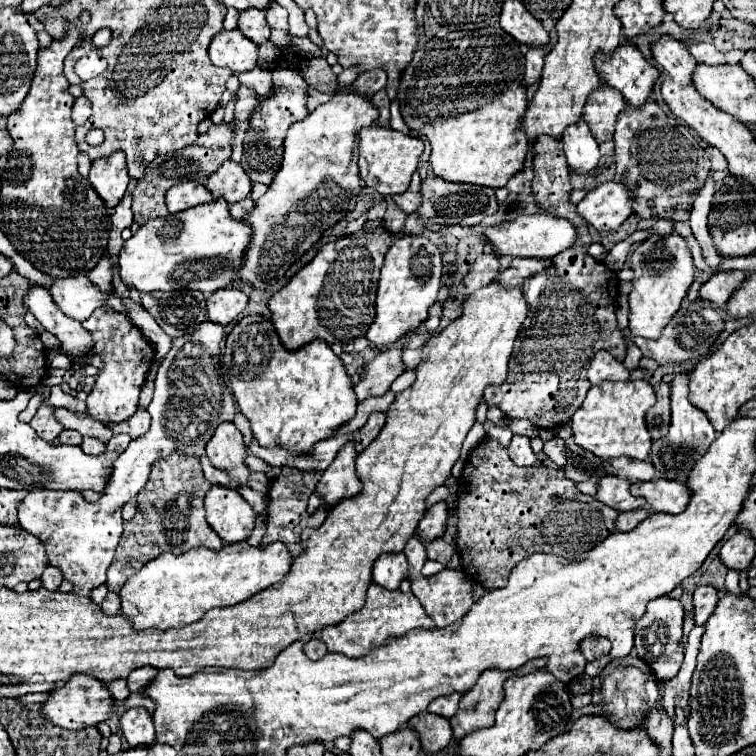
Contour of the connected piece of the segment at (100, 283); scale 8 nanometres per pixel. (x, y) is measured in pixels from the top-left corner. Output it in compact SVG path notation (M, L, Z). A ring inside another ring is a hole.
M105 253L105 257L101 257L101 261L97 263L97 269L93 269L93 273L87 273L87 279L97 285L101 289L101 293L109 295L113 291L113 265L111 265L111 259L109 255Z

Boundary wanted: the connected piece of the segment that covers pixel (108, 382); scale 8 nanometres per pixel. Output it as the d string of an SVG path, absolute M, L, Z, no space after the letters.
M99 307L85 323L83 327L93 337L93 353L97 353L105 367L97 375L97 381L93 385L93 391L87 397L87 415L95 421L101 421L103 425L121 423L129 419L137 411L137 399L141 393L141 387L145 385L145 377L149 373L149 367L153 363L153 347L143 337L143 333L131 325L131 321L109 307Z

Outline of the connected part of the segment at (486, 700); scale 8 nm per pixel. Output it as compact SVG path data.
M539 657L539 659L527 661L527 663L525 663L523 667L519 667L517 671L499 671L499 669L483 671L481 677L477 679L477 683L475 683L467 693L463 693L463 697L461 697L461 701L459 701L459 711L449 719L455 741L461 741L467 733L473 733L473 731L477 731L477 729L491 727L491 725L495 723L495 721L493 721L493 713L497 711L497 705L501 705L501 701L503 701L503 697L505 697L503 683L505 683L509 677L515 677L515 675L529 675L531 671L537 671L537 669L545 667L545 663L547 663L547 659L545 659L545 657Z

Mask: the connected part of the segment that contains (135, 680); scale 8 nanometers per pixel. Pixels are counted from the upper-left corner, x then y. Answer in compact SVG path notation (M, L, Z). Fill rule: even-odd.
M141 667L141 669L135 669L129 679L127 679L127 685L129 685L129 691L131 693L141 693L141 689L145 689L145 685L149 685L149 679L157 677L157 669L153 667Z

